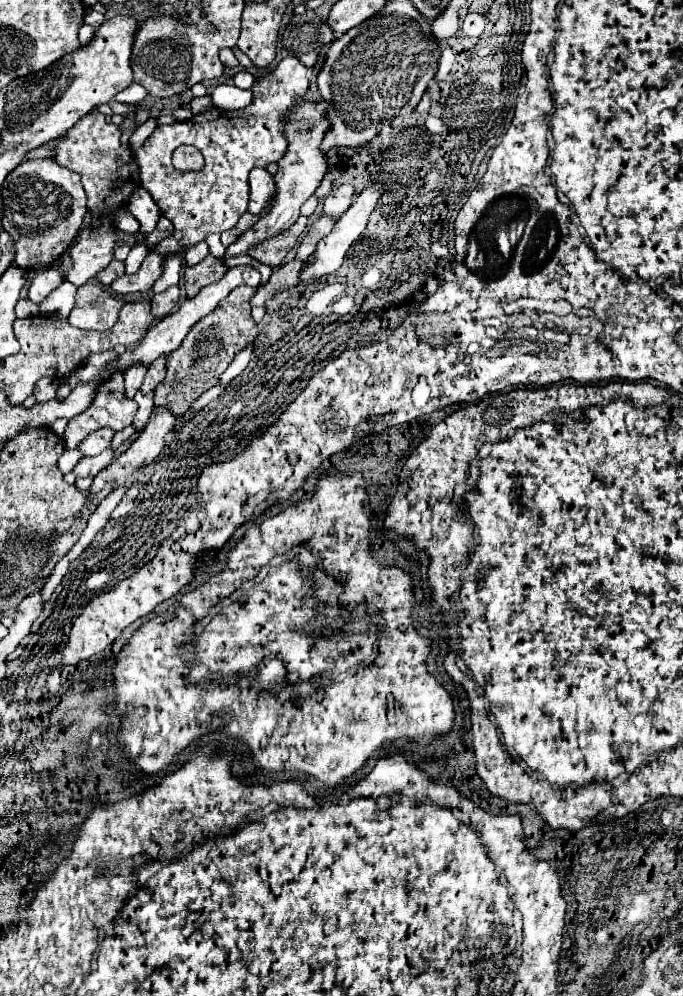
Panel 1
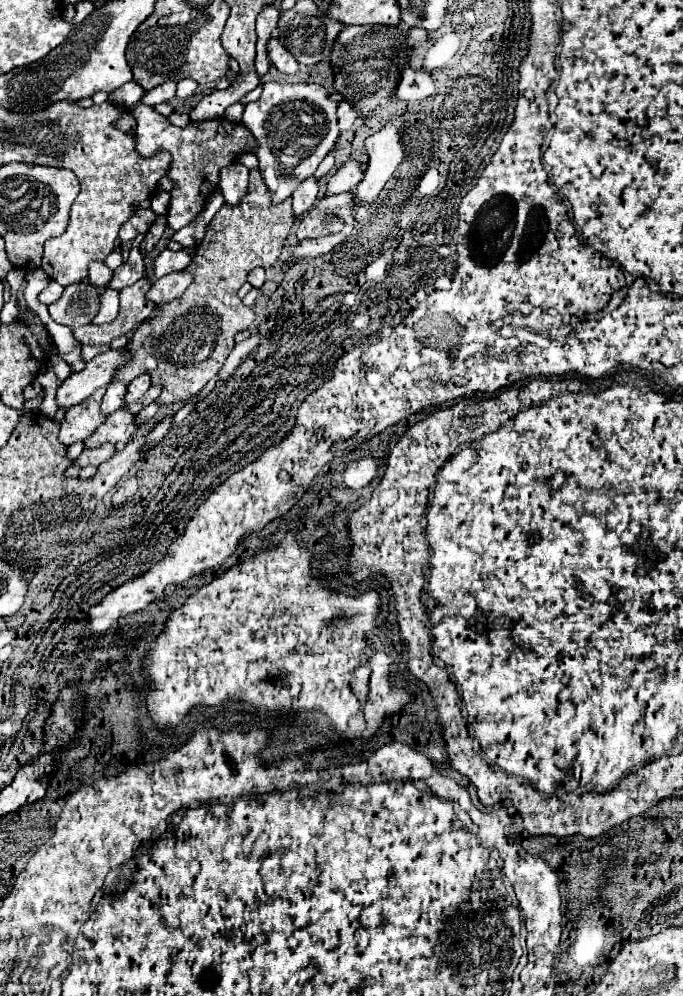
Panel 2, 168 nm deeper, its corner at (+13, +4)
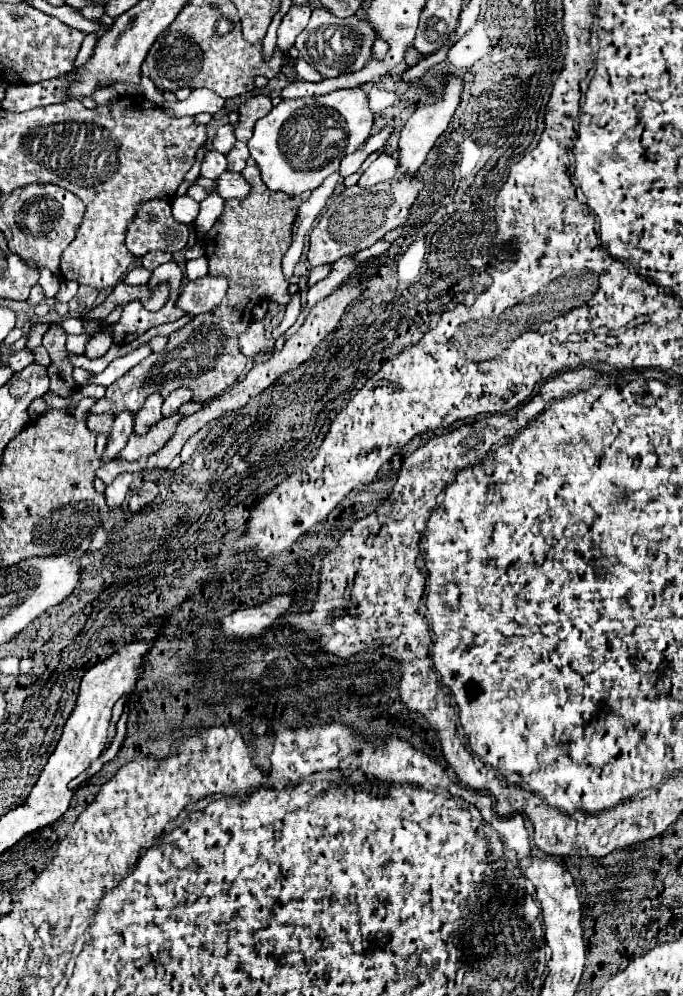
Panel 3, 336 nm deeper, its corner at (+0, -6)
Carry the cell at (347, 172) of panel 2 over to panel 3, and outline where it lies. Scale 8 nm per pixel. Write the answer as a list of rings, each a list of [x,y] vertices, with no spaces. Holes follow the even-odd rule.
[[[380,154],[360,176],[358,186],[362,188],[370,188],[378,182],[386,182],[390,178],[396,178],[400,174],[400,164],[398,158],[394,158],[392,154]]]

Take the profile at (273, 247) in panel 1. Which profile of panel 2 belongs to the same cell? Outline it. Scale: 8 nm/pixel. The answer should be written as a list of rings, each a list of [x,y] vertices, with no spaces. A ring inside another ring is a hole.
[[[251,170],[249,192],[245,194],[245,200],[241,200],[241,204],[237,204],[237,206],[223,204],[223,208],[213,216],[211,224],[207,226],[207,234],[205,234],[203,242],[195,249],[195,256],[193,256],[191,264],[183,270],[193,276],[191,286],[185,290],[185,294],[181,298],[157,308],[155,316],[145,320],[145,324],[139,326],[139,330],[133,334],[133,338],[129,342],[129,348],[133,350],[133,358],[129,360],[129,364],[125,368],[121,368],[121,372],[117,372],[115,380],[129,384],[129,380],[133,380],[135,376],[149,372],[155,386],[165,386],[165,392],[173,394],[173,398],[171,398],[173,404],[185,402],[191,396],[199,394],[199,390],[211,378],[215,378],[221,364],[233,350],[233,346],[235,346],[233,336],[241,330],[249,328],[251,322],[255,320],[255,314],[249,312],[249,308],[245,308],[237,296],[239,288],[247,280],[247,272],[257,266],[269,268],[279,260],[281,248],[285,244],[285,238],[289,236],[293,222],[295,222],[295,216],[293,216],[293,208],[291,208],[291,198],[287,198],[283,204],[273,204],[269,190],[261,178],[261,172]]]

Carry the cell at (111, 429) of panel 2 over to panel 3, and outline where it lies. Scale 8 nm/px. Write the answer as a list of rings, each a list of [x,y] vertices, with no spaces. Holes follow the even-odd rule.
[[[174,412],[168,418],[162,418],[158,424],[154,424],[148,434],[144,434],[142,438],[138,438],[136,434],[130,436],[130,442],[126,444],[126,450],[122,450],[122,458],[126,460],[138,460],[140,456],[150,456],[154,452],[158,452],[160,448],[164,448],[168,444],[168,440],[174,436],[174,428],[176,424],[184,418],[184,414]]]

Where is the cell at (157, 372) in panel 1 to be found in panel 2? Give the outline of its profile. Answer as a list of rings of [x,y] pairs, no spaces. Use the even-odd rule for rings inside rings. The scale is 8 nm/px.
[[[141,374],[141,376],[137,376],[137,378],[127,386],[125,402],[127,402],[127,404],[137,402],[137,400],[147,392],[149,386],[151,386],[151,376],[149,376],[149,374]]]

